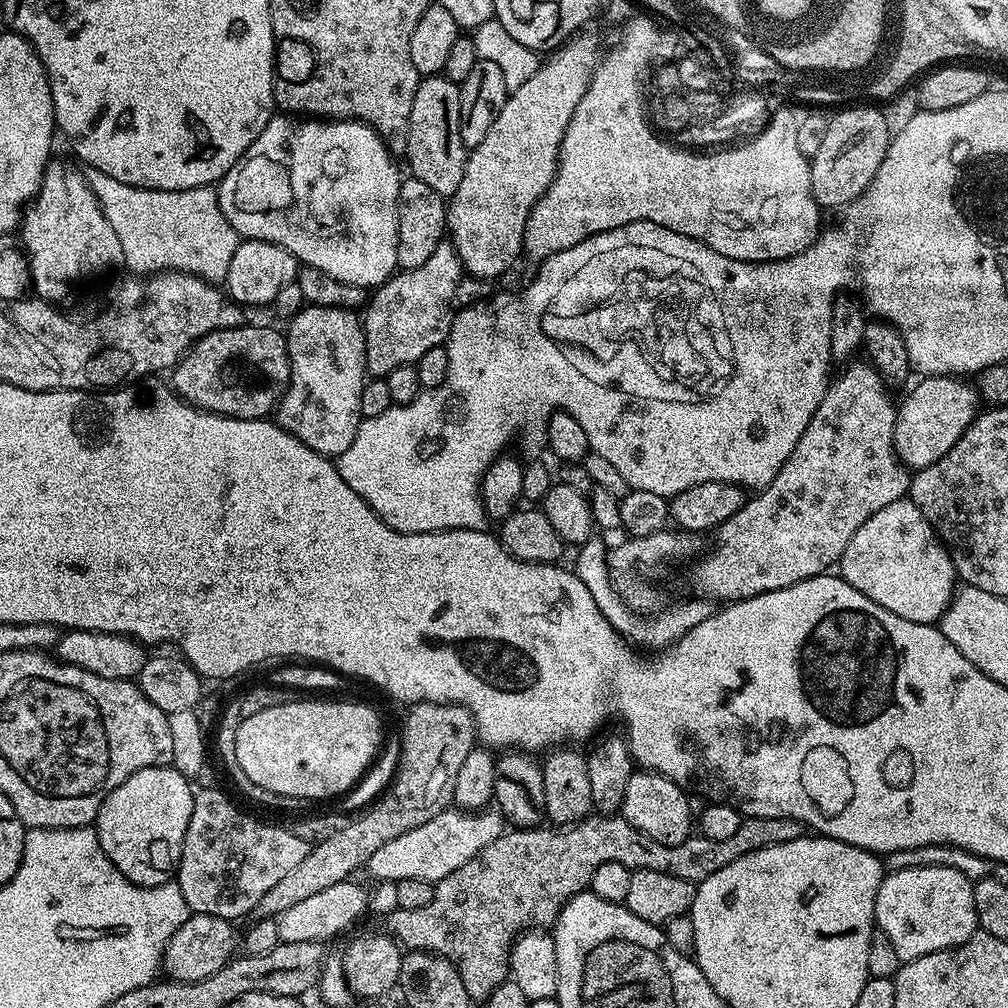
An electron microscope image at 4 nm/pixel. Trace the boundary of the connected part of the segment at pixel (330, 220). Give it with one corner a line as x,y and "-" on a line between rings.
276,114
266,130
254,138
244,157
218,181
216,197
237,237
274,242
295,256
301,265
322,270
330,278
338,278
338,282
375,290
398,268
402,175
396,160
370,124

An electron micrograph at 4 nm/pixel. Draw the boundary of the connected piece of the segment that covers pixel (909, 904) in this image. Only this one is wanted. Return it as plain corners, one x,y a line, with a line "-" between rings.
920,864
917,868
900,868
897,872
889,871
884,877
884,881
878,886
878,898
874,902
874,914
876,915
875,927
886,934
886,938
890,938
894,951
897,952
900,961
913,960
914,958
922,958
926,954
934,954
938,950
946,950
947,948
956,948
959,944
964,944
978,930
976,922
976,911
974,910
974,890
972,889
973,881
968,880
968,876
964,872
959,872
956,868
951,868
948,864

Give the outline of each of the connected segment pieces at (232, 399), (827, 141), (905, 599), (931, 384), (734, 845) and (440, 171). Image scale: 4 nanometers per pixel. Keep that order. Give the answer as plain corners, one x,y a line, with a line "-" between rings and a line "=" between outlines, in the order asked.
241,326
239,328
220,328
217,332
212,332
210,335
202,337
192,345
184,359
181,360
175,368
171,369
171,387
185,404
192,404
195,408
204,409
205,412
217,412
219,416
229,416
230,418
238,418
239,420
262,420
269,414
275,413
280,402
280,397
288,391
288,384
292,381
292,362
288,357
288,341
283,335
281,335
281,333
279,336
279,334
272,328
248,327
249,326
=
848,106
835,117
829,119
826,126
826,138
822,138
822,146
818,154
810,157
810,186
812,196
821,209
843,209
854,202
870,186
874,174
878,174
878,166
882,166
882,158
886,158
886,150
890,143
888,120
876,108
860,108
864,106
=
911,498
890,502
890,506
882,506
878,514
870,514
870,518
866,518
866,522
862,522
858,530
854,530
854,538
850,538
838,561
838,572
847,584
866,594
866,598
882,606
882,610
890,610
890,614
898,614
898,618
906,618
906,622
919,624
936,624
952,603
958,588
956,568
952,564
948,549
941,544
940,537
936,535
930,522
926,522
922,510
914,506
=
924,376
909,390
908,397
899,401
892,444
901,464
919,470
938,462
972,425
978,415
978,393
964,380
960,376
=
592,814
589,815
587,820
580,820
577,824
571,826
541,826
539,828
505,830
497,840
490,842
490,846
486,846
478,855
474,858
470,858
470,862
466,862
466,866
458,866
458,870
454,870
454,874
450,874
446,878
435,881
434,898
430,898
430,903
427,904
427,906
422,906
418,910
402,910
401,908
392,910
392,913
388,916
389,929
387,928
387,931
391,933
405,949
415,950
417,952
433,952
439,956
445,956
445,958
458,970
458,974
462,978
462,986
466,986
467,992
470,993
470,998
474,998
477,1002
486,1002
490,998
490,994
494,994
494,990
498,990
498,986
503,980
509,979
512,945
517,935
523,933
525,930
544,930
549,926
555,925
567,900
574,898
591,885
592,879
594,878
594,870
598,870
598,866
602,866
606,862
618,862
622,866
626,866
633,870
658,870
658,874
674,874
674,878
686,878
692,884
697,885
701,884
706,878
710,878
710,874
715,874
717,870
722,870
722,866
730,866
730,862
742,858
742,854
750,854
754,850
762,850
766,846
778,846
782,842
794,842
801,834
801,824
790,818
766,818
765,820
744,818
741,819
738,831
735,832
731,838
722,838
722,842
714,842
714,838
706,838
699,834
693,834
689,836
686,842
682,842
678,846
662,846
662,842
654,842
654,838
642,834
636,828
632,828
625,822
624,817
619,814
610,816
=
429,76
421,79
418,90
414,94
414,106
410,106
408,119
408,151
406,159
412,169
411,175
417,176
430,190
434,190
445,198
451,198
462,183
462,174
466,170
469,149
465,148
460,133
460,85
447,76

